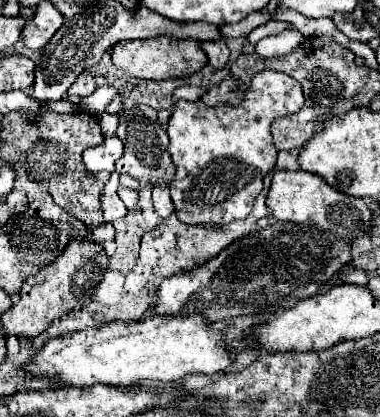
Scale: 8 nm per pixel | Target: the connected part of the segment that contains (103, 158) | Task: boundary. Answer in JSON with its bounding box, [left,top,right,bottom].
[82,137,124,173]

